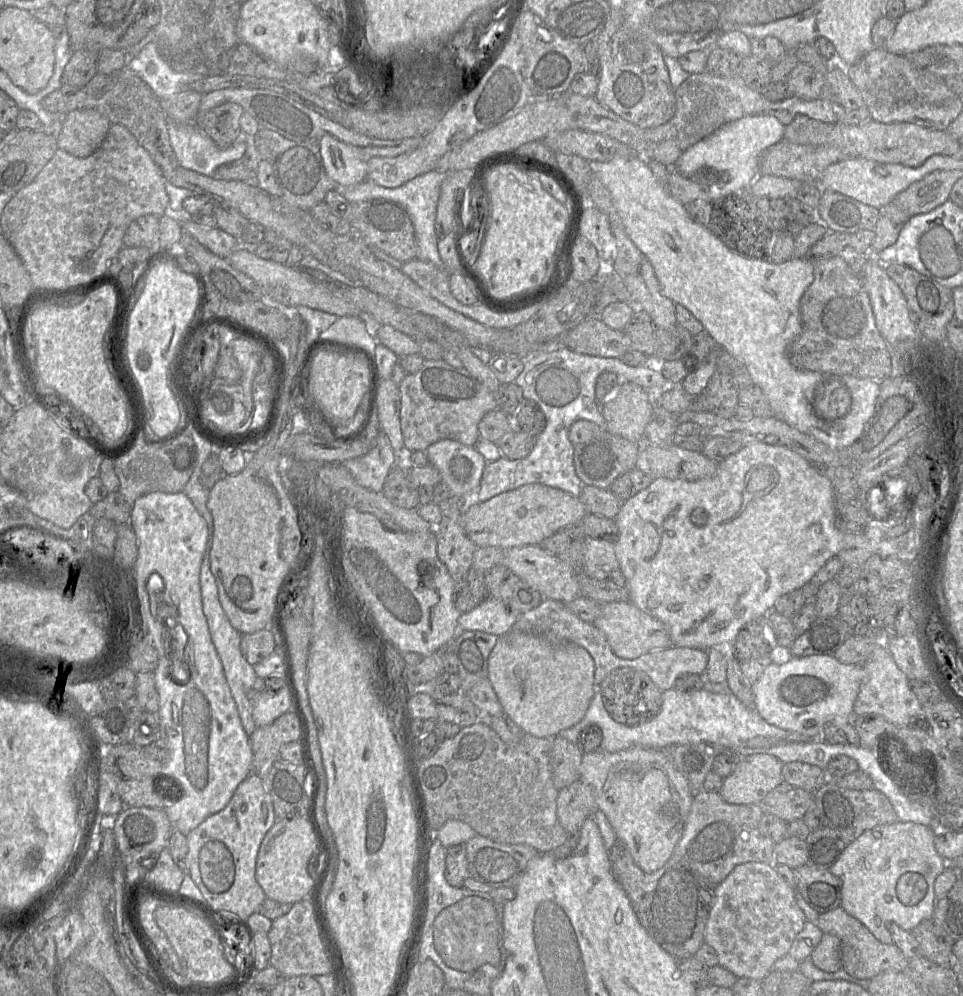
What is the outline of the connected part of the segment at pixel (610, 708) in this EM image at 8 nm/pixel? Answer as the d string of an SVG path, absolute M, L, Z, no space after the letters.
M620 667L605 676L600 684L600 693L603 705L612 719L627 726L637 726L651 721L659 714L664 691L644 671Z

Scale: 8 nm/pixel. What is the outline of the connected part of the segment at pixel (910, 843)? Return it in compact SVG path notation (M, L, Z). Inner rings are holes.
M897 821L866 830L849 843L830 868L841 880L843 909L859 920L883 944L891 944L887 923L912 931L920 922L934 916L934 883L947 862L934 846L931 827Z

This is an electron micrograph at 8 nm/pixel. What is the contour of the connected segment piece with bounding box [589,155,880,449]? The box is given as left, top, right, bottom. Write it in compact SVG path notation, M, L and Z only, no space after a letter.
M634 155L632 157L614 157L606 162L590 161L592 172L600 179L609 191L613 204L623 223L626 234L643 256L651 263L657 277L661 292L674 304L680 304L688 309L695 318L701 322L704 330L714 339L716 344L726 349L736 359L740 360L748 369L755 386L758 386L766 395L776 418L787 423L789 426L814 437L833 449L847 449L861 436L865 424L873 416L876 400L880 393L880 383L870 378L858 378L851 375L839 375L832 373L799 370L795 368L788 358L788 347L800 334L802 328L800 316L800 300L804 292L814 279L814 261L808 257L793 256L789 260L776 264L767 259L746 259L728 250L724 244L716 238L706 226L695 223L688 216L685 205L675 199L666 186L658 180L650 169L647 160Z

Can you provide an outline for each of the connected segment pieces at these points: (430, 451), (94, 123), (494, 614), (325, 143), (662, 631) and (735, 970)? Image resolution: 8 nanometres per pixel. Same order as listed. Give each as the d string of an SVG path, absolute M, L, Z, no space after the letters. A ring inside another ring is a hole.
M443 439L430 445L426 452L429 463L440 472L441 483L448 487L452 496L474 496L480 486L482 474L487 464L487 461L475 447L465 446L455 440Z
M96 109L70 111L63 116L57 136L58 148L75 157L86 158L98 149L110 126L109 119Z
M488 598L458 619L458 631L481 631L496 636L507 634L515 624L519 614L511 612L501 601Z
M325 135L320 140L320 154L328 176L338 187L347 188L367 179L370 158L354 146Z
M629 601L603 603L600 616L592 624L604 633L614 654L621 658L633 659L655 649L673 646L666 626Z
M746 862L736 866L715 889L715 901L705 928L705 940L716 952L719 965L737 978L762 980L775 961L788 954L807 919L796 902L795 891L777 872L776 866L762 862Z

